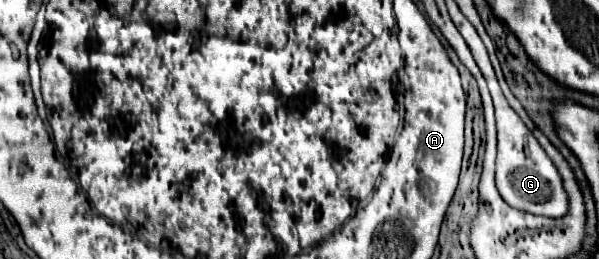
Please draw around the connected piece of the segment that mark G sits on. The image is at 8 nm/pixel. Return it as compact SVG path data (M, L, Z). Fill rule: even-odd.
M491 75L487 79L493 103L495 103L495 117L497 117L497 133L499 133L499 151L497 151L497 173L495 183L501 197L527 213L543 215L543 217L565 217L569 211L569 197L563 189L563 181L555 163L537 143L533 133L525 127L521 117L511 109L507 103L497 79Z

